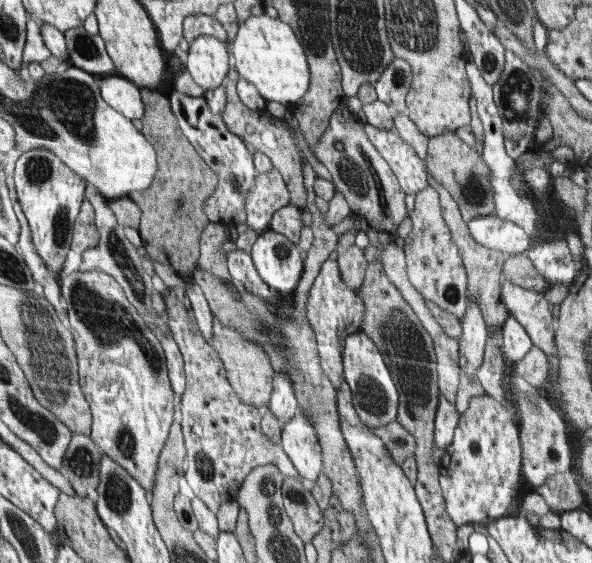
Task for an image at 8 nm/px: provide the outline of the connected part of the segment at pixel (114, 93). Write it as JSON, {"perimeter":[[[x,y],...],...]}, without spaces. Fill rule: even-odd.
{"perimeter":[[[122,76],[103,78],[102,98],[127,119],[141,119],[145,113],[141,89]]]}

